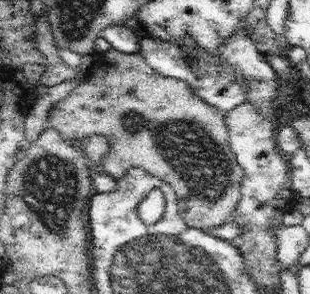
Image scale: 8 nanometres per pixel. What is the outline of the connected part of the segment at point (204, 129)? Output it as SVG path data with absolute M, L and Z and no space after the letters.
M111 47L107 52L93 51L91 55L93 59L93 74L85 82L81 82L75 89L71 90L63 100L52 105L52 109L50 109L50 126L58 130L59 134L62 134L68 143L72 144L73 141L77 141L80 144L80 148L83 148L88 136L101 135L105 137L109 141L110 149L108 154L102 158L102 165L104 166L104 170L116 181L130 168L137 167L147 170L153 176L167 182L177 196L178 214L189 227L214 233L219 227L227 224L227 221L232 220L239 200L241 200L240 187L244 174L243 168L234 159L236 154L230 147L229 129L226 124L226 118L217 111L217 108L205 102L184 80L159 74L138 52L127 54Z

